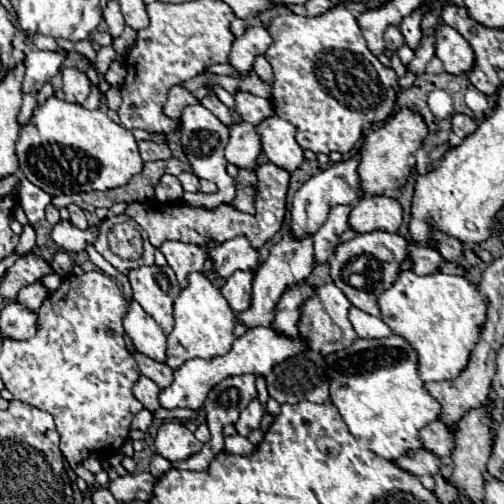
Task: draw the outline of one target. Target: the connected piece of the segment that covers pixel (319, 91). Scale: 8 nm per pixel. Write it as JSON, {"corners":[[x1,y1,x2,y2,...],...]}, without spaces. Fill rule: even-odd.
{"corners":[[335,6,315,18,285,12,273,18,267,30,273,38,273,44,267,50,267,60,273,66,275,74,271,102,275,114,295,126,297,130,295,138,303,150,311,150,315,154,319,152,349,154,361,140,361,134,369,124,383,122,385,118,389,118,389,114,395,108,399,90,397,74,391,68,385,68,377,60,377,56,367,48,367,42,357,26,357,20,349,10]]}

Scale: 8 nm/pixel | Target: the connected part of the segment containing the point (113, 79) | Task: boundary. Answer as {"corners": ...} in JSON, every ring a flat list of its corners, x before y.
{"corners":[[111,62,109,72,105,74,105,78,111,86,121,86,121,82,125,80,125,66,121,62]]}

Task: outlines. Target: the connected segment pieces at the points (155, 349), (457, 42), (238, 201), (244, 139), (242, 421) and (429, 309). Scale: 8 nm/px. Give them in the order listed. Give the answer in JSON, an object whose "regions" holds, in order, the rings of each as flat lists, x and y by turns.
{"regions":[[[135,300,129,302,127,314,123,316,123,328,131,336,137,350,147,354,149,358,165,362,165,334,161,326,157,326,157,322,149,314,145,314,145,310]],[[441,24,435,30,435,56,443,62,445,72,449,74,469,72,475,62,469,42,447,24]],[[237,186,237,196,235,200,231,202,235,208,239,208,241,212,249,212,253,214,253,198,255,198,255,188,243,188,243,186]],[[237,122,229,126,231,138,225,146,225,160,243,170,255,170,257,156,261,152,261,142,255,126,249,122]],[[259,400,249,402,249,406,241,412,241,416,239,416,237,424,235,424,235,426,237,426,237,432,239,432,241,436,247,436,251,430,259,428,261,418,263,418,265,412,267,412,267,410,265,410,265,406,263,406]],[[405,270,399,274,399,280,381,294,377,308,381,320,417,350,419,378,425,384,459,376,467,366,485,320,485,302,477,288,463,276,447,274,417,276,411,270]]]}

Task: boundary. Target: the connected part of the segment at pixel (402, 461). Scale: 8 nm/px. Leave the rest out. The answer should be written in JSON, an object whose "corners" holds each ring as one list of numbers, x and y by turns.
{"corners":[[411,450,409,454,403,454,395,460,395,466,401,466,401,470,409,470,411,476,421,478,423,474,435,476,441,466,441,458,425,452,425,450]]}

